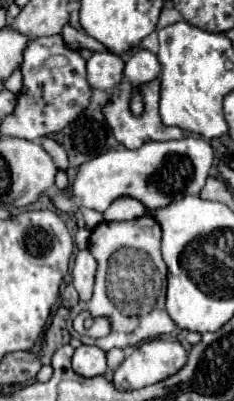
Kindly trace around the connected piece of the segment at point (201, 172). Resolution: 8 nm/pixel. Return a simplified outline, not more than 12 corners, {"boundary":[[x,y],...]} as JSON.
{"boundary":[[203,137],[113,149],[77,171],[57,209],[147,209],[199,195],[213,167]]}

